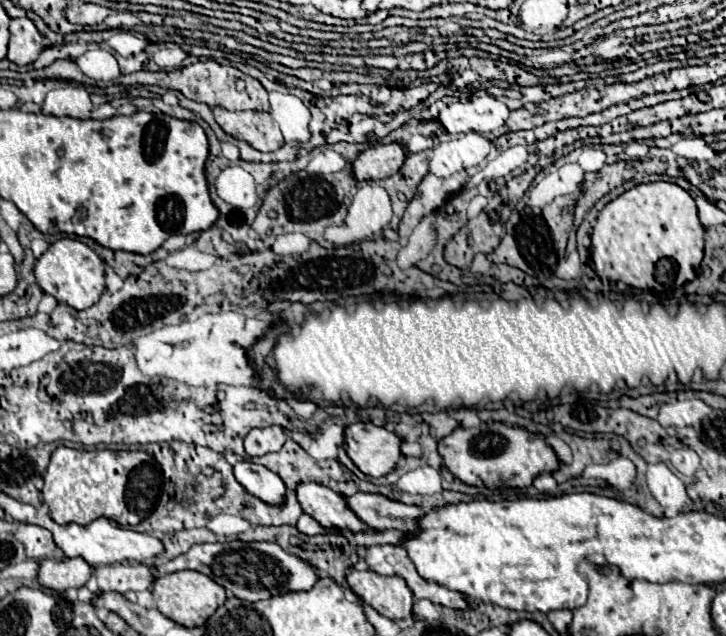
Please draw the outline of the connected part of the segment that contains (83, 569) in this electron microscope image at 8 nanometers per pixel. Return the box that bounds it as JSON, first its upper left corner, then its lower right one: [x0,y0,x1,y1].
[38,558,92,592]

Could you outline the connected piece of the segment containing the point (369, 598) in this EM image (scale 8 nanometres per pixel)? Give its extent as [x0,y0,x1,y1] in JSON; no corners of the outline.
[348,570,414,620]

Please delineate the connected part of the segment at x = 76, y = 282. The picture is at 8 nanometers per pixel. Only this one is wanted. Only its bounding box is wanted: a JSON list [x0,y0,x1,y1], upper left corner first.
[34,238,106,310]

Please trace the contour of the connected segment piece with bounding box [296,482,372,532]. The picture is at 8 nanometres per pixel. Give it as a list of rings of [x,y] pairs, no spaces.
[[[298,482],[296,498],[300,508],[326,528],[340,528],[352,532],[372,530],[364,526],[364,522],[356,522],[356,518],[352,518],[352,514],[344,510],[344,502],[340,502],[340,498],[344,496],[336,494],[328,486],[316,482]]]

